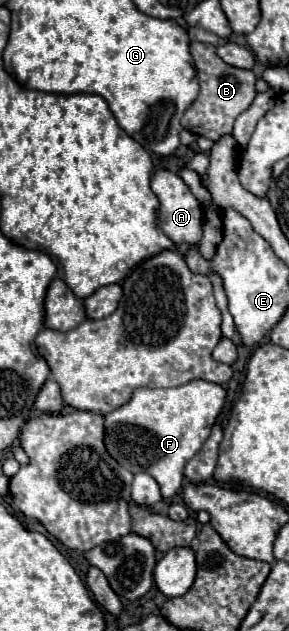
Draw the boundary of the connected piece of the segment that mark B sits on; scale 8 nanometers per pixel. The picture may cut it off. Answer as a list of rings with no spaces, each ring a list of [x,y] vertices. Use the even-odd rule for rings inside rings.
[[[192,42],[190,52],[194,58],[194,66],[200,78],[200,94],[196,102],[186,110],[182,116],[182,126],[198,136],[218,140],[226,134],[232,134],[234,120],[248,110],[252,100],[256,98],[256,76],[252,70],[242,70],[228,66],[222,58],[218,58],[216,50],[212,44],[202,44],[202,42]]]

